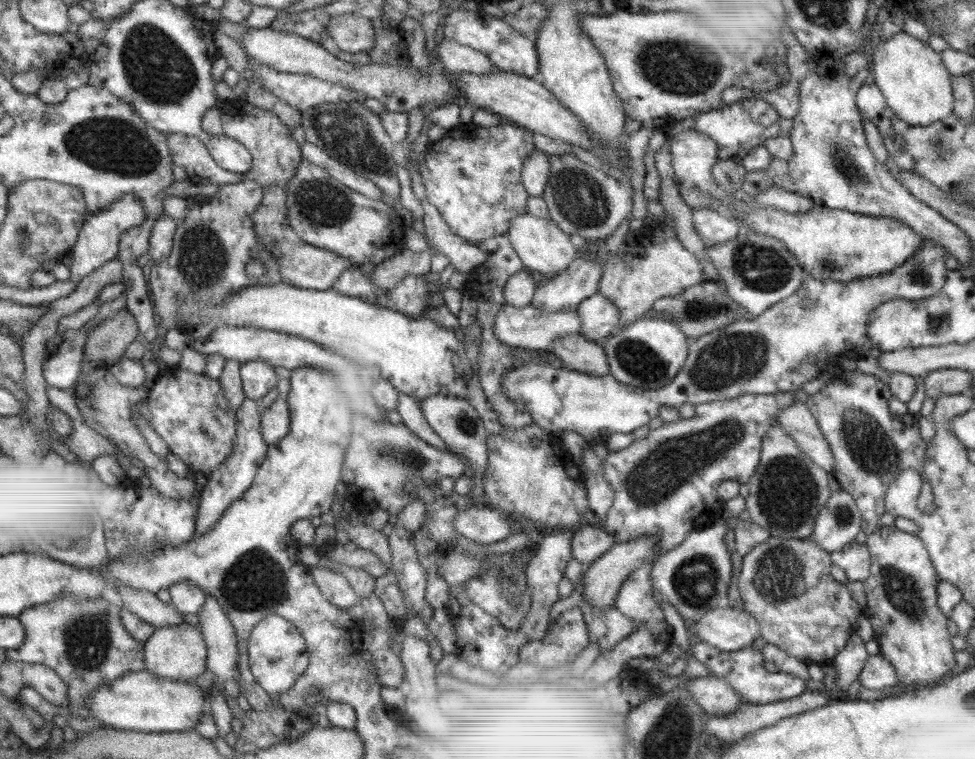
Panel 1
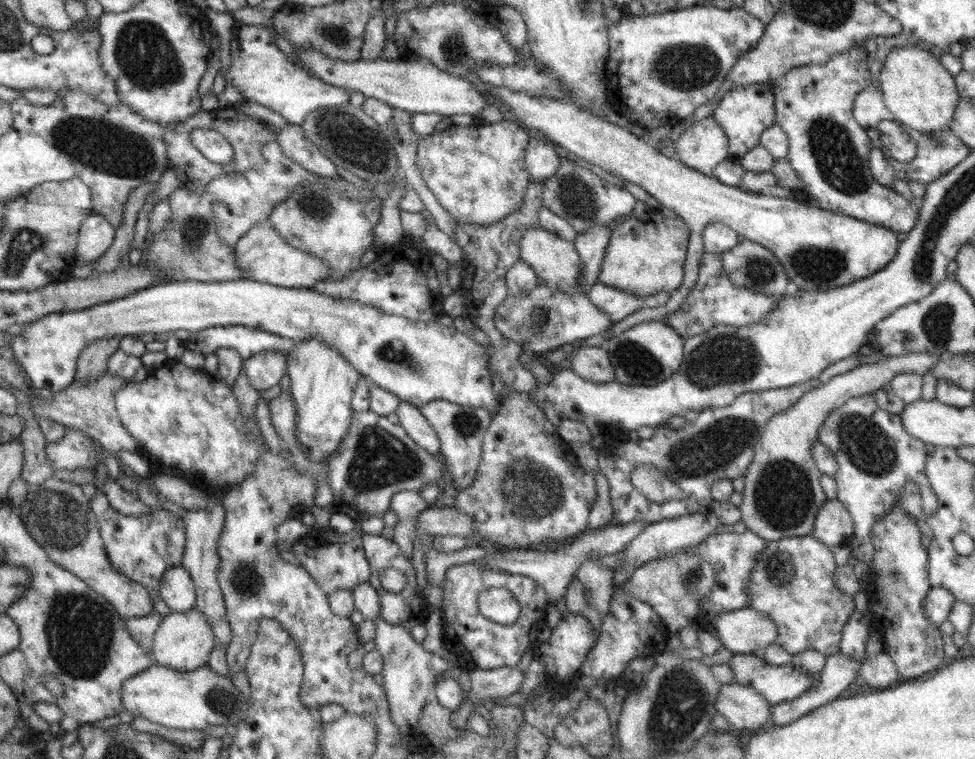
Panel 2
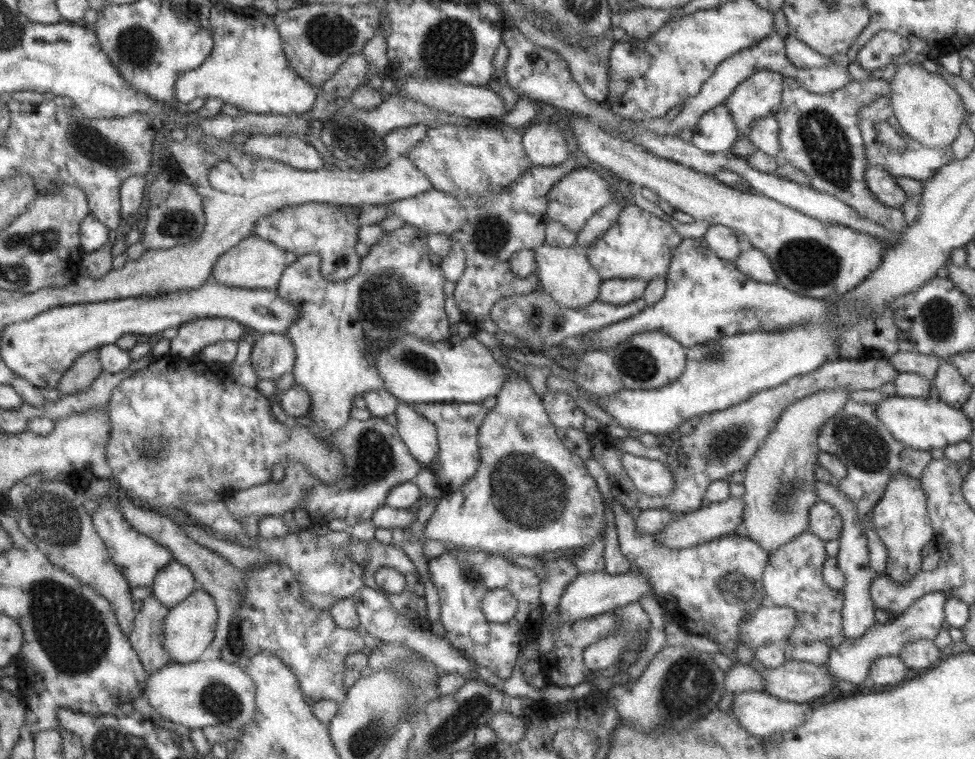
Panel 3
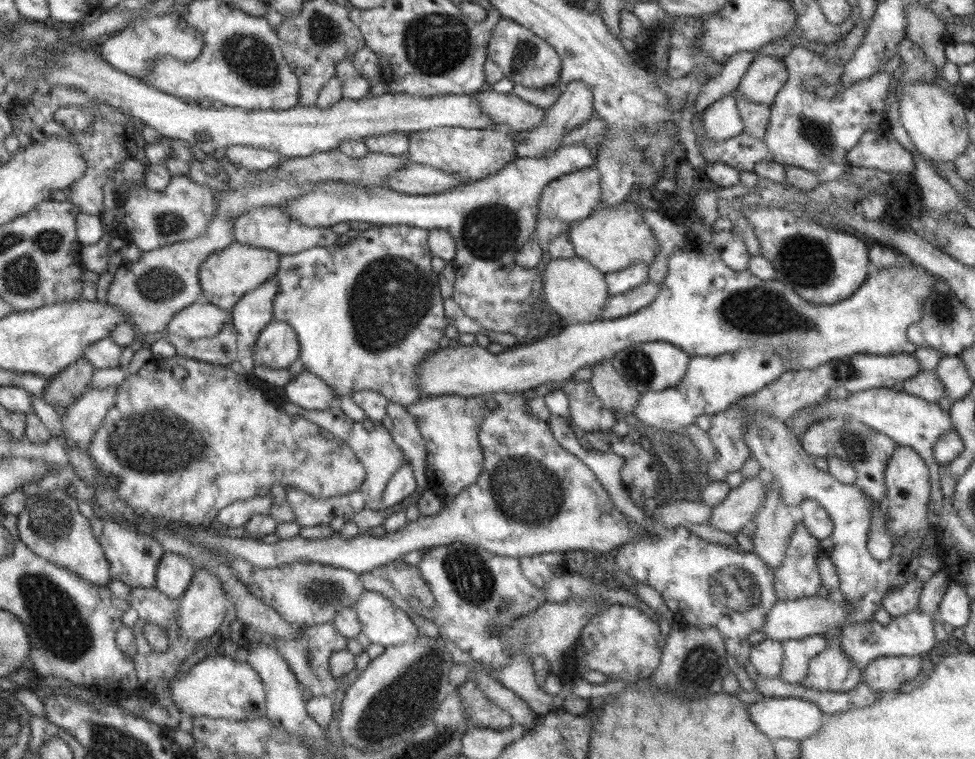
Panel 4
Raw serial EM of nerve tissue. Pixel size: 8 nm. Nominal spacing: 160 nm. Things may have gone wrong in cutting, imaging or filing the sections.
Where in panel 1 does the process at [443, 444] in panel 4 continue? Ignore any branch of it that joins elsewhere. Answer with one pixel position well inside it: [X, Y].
[453, 419]

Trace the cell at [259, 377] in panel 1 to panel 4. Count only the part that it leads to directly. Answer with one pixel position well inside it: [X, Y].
[277, 347]

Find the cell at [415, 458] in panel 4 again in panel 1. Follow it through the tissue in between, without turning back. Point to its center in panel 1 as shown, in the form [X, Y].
[409, 408]

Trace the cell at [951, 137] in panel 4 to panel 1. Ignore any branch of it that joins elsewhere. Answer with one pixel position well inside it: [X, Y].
[917, 88]

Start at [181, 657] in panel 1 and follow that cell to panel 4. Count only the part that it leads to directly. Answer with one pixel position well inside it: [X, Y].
[203, 609]

